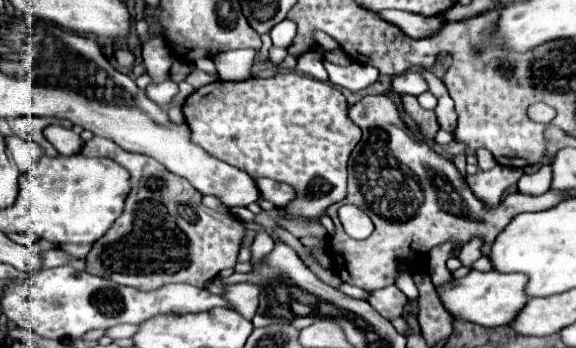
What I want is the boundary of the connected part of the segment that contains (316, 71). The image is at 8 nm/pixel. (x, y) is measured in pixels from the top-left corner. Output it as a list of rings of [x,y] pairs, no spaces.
[[[315,50],[303,54],[303,56],[297,60],[297,68],[295,68],[295,70],[303,72],[303,74],[311,74],[313,78],[323,80],[323,82],[329,78],[329,76],[327,76],[327,70],[325,70],[323,64],[321,64],[321,56],[319,56]]]

